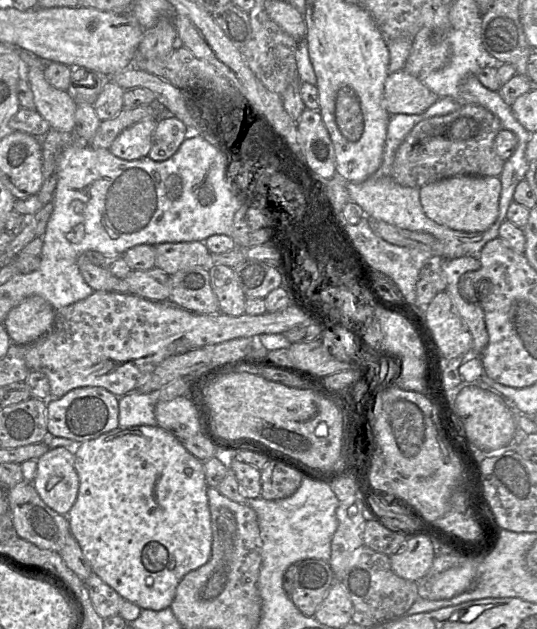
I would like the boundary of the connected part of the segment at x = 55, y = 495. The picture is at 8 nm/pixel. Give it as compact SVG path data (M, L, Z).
M65 447L47 451L37 459L32 484L48 507L66 516L76 500L79 486L74 454Z

